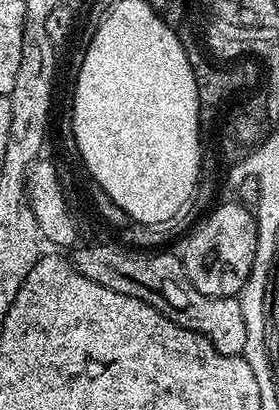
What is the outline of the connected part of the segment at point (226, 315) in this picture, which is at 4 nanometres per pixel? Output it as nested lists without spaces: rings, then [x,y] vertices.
[[[116,242],[89,243],[86,247],[80,247],[72,252],[74,255],[71,255],[71,262],[79,273],[83,273],[83,277],[91,277],[91,281],[107,285],[107,289],[115,289],[115,293],[147,301],[147,305],[159,309],[159,313],[175,321],[175,325],[207,337],[211,345],[215,345],[215,349],[219,349],[221,353],[244,355],[247,324],[243,321],[240,298],[207,297],[199,293],[199,289],[191,285],[185,267],[176,254],[168,255],[165,249],[146,253],[144,250],[132,250]]]

